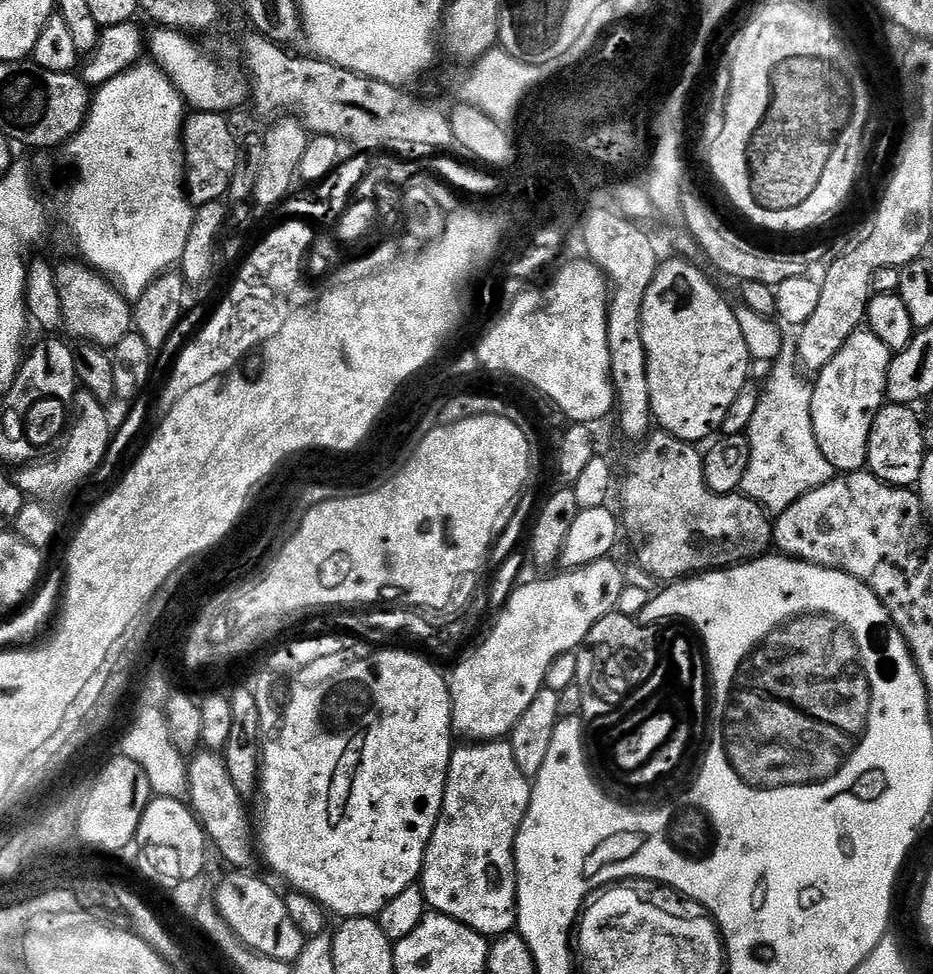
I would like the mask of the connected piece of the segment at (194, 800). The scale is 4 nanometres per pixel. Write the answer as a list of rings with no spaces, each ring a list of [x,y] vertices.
[[[200,750],[187,761],[188,794],[190,807],[204,827],[211,847],[220,851],[220,856],[233,869],[240,870],[252,860],[254,848],[254,824],[248,821],[248,812],[244,809],[244,796],[235,788],[230,772],[224,763],[223,755],[212,750]]]

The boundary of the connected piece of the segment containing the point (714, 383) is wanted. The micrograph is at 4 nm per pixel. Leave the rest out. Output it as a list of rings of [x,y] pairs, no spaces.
[[[677,259],[665,264],[663,261],[657,267],[642,302],[646,378],[650,382],[653,421],[680,440],[701,442],[723,429],[734,398],[749,383],[750,357],[738,326],[736,308],[724,301],[723,294],[694,263]]]

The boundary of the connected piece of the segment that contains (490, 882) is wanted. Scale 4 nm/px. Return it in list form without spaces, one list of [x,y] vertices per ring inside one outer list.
[[[499,739],[465,745],[452,750],[442,810],[424,855],[422,887],[433,913],[454,918],[485,938],[495,938],[516,928],[516,835],[532,801],[533,781],[518,770],[511,743]]]

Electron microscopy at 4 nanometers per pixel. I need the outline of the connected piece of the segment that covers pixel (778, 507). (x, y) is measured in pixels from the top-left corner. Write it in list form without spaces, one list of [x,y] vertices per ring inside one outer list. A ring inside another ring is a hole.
[[[791,355],[779,356],[771,368],[772,373],[762,387],[760,401],[746,433],[750,466],[746,466],[746,478],[742,478],[740,492],[769,513],[779,514],[810,490],[833,480],[834,469],[826,462],[826,454],[818,450],[818,438],[814,434],[813,385],[808,383],[796,388],[801,369]]]

